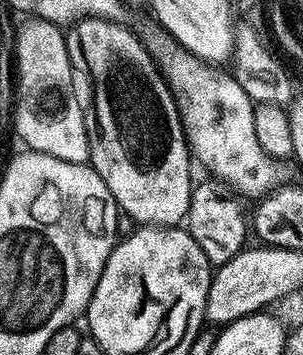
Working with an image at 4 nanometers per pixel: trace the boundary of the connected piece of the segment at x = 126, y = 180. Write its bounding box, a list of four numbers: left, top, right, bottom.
[76,18,191,226]

